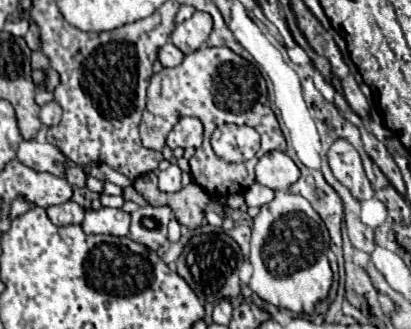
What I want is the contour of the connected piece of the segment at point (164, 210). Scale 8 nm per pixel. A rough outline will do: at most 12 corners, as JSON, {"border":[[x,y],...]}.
{"border":[[168,206],[134,210],[130,238],[158,250],[174,216]]}

